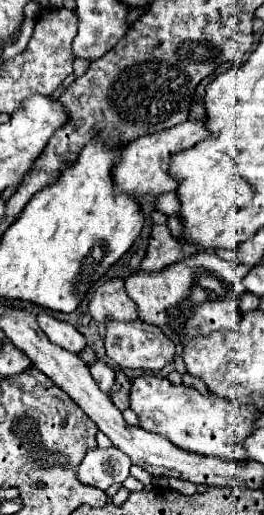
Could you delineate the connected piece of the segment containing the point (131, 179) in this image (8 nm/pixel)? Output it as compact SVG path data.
M186 121L172 129L166 129L166 131L154 133L154 135L144 135L140 139L128 143L120 151L118 163L114 163L114 169L112 169L112 179L114 179L112 183L116 187L116 195L126 193L126 195L138 199L142 195L162 195L162 193L174 191L178 183L168 175L170 157L178 151L194 147L198 141L202 141L206 137L208 137L208 129L204 127L204 121Z

